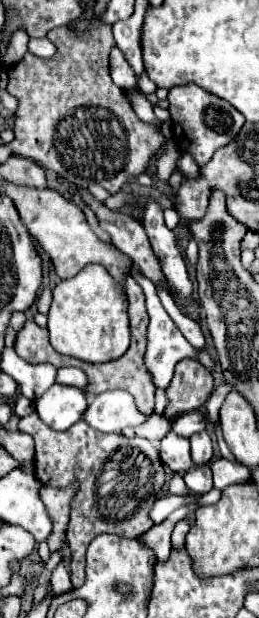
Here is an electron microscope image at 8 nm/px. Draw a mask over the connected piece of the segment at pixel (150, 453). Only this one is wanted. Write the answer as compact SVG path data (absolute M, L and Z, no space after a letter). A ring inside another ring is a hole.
M33 411L31 415L19 419L19 431L29 433L35 441L35 475L41 483L51 487L63 487L71 481L79 481L79 493L71 501L71 521L67 527L67 543L71 549L71 581L73 587L81 587L85 583L85 551L87 545L101 533L115 533L119 537L137 537L151 527L151 519L147 517L153 507L157 495L165 485L165 469L159 459L159 451L155 447L143 447L143 439L123 439L121 433L105 435L89 427L83 419L77 421L67 431L53 431L47 427L39 415Z

